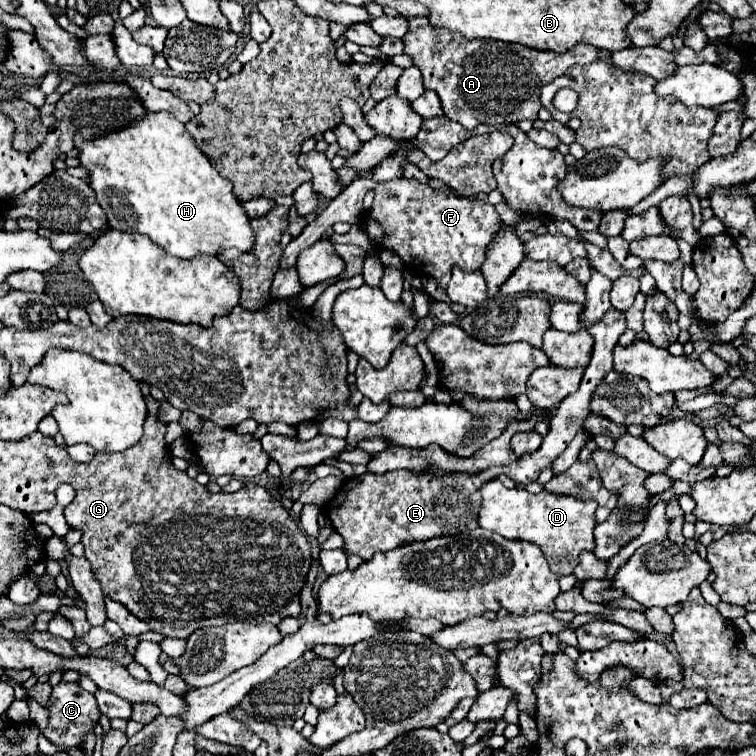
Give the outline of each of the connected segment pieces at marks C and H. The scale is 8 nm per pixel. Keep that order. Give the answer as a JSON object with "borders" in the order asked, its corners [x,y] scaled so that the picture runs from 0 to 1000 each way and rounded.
{"borders":[[[[78,903],[60,933],[65,938],[65,962],[60,975],[78,991],[104,988],[115,967],[134,948],[126,922],[110,914],[102,903]]],[[[192,149],[192,155],[173,165],[128,184],[112,184],[107,176],[99,176],[99,197],[104,200],[107,221],[118,229],[118,245],[142,282],[144,300],[165,308],[192,308],[224,337],[242,343],[253,343],[266,335],[287,337],[287,332],[300,327],[313,327],[316,332],[329,332],[335,327],[329,287],[321,282],[316,263],[308,258],[306,242],[295,239],[290,229],[284,229],[276,210],[263,200],[258,187],[253,187],[245,165],[224,149]]]]}

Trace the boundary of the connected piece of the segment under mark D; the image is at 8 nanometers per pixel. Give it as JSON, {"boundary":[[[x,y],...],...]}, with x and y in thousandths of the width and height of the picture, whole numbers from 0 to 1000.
{"boundary":[[[649,634],[634,647],[639,663],[634,673],[634,697],[660,705],[668,713],[687,713],[710,718],[737,761],[753,761],[766,747],[769,729],[784,729],[787,724],[787,673],[784,663],[766,663],[761,657],[731,655],[716,649],[710,655],[694,647],[671,647],[660,634]]]}

